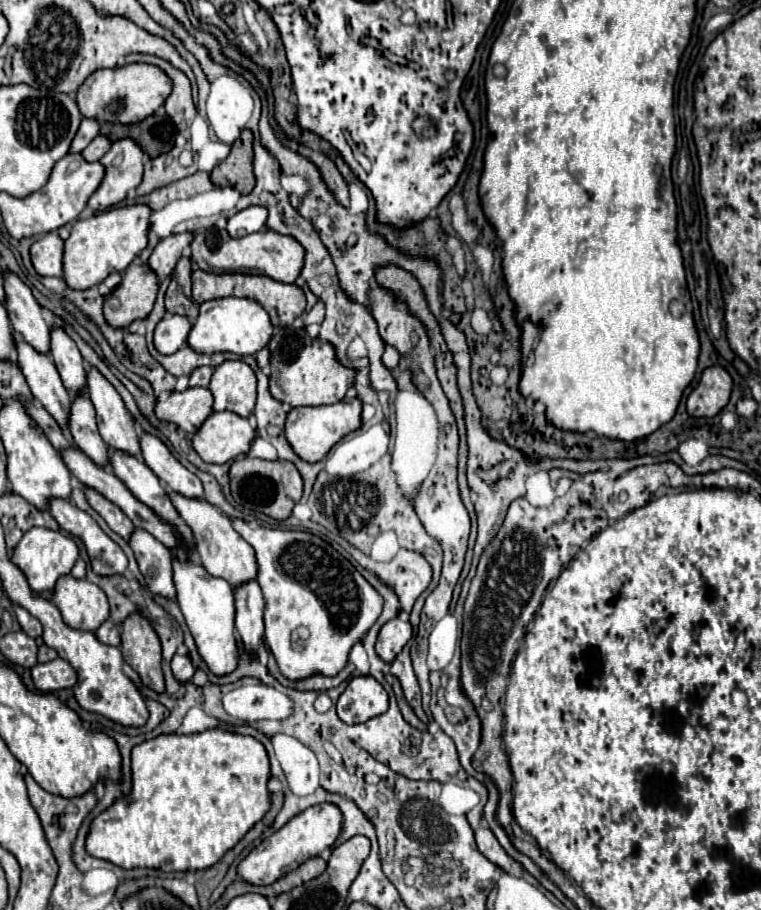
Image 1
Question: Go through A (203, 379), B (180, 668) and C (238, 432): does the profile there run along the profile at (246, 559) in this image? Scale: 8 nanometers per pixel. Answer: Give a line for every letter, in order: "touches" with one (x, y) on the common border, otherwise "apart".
A: apart
B: apart
C: apart

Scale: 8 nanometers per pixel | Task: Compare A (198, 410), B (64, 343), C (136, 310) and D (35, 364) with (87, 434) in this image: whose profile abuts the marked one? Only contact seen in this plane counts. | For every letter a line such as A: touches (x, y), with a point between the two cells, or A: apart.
A: apart
B: touches (79, 393)
C: apart
D: touches (70, 413)

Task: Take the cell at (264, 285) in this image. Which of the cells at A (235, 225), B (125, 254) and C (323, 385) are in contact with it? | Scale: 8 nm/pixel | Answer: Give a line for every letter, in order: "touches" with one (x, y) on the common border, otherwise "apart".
A: apart
B: apart
C: touches (282, 326)

